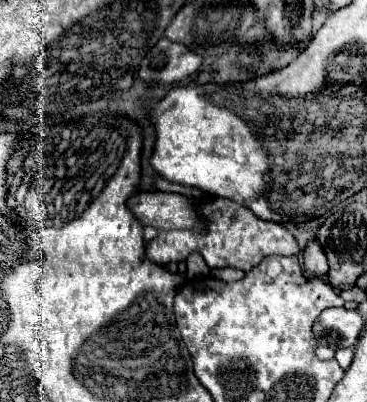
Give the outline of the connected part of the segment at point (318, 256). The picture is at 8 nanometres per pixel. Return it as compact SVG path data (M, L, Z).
M309 241L305 251L303 251L303 263L305 263L305 269L313 275L313 277L325 277L327 275L327 257L325 257L325 251L323 247L319 245L319 241Z

